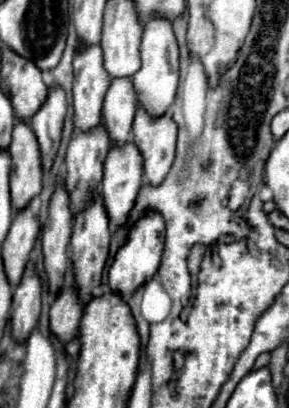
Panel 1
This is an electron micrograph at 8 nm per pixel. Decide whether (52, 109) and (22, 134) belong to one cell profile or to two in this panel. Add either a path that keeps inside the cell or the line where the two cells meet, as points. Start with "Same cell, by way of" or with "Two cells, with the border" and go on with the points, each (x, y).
Two cells, with the border (29, 122), (31, 128), (33, 129), (33, 132), (35, 133), (35, 136), (37, 137), (37, 142), (39, 143), (41, 162), (44, 174)

